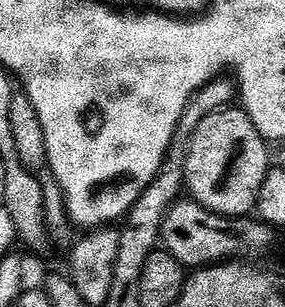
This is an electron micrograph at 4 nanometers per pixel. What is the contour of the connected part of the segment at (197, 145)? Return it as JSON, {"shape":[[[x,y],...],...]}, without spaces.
{"shape":[[[220,110],[212,112],[210,116],[204,117],[197,129],[194,130],[190,137],[191,149],[187,152],[187,172],[185,171],[185,188],[189,193],[191,191],[190,199],[202,206],[208,208],[211,212],[216,212],[218,216],[226,216],[228,218],[243,218],[254,209],[255,203],[259,200],[259,191],[265,182],[269,171],[269,163],[267,164],[267,148],[269,148],[268,141],[264,140],[263,136],[257,130],[257,126],[252,122],[246,114],[246,111],[238,110],[239,112],[231,112],[232,110]]]}

